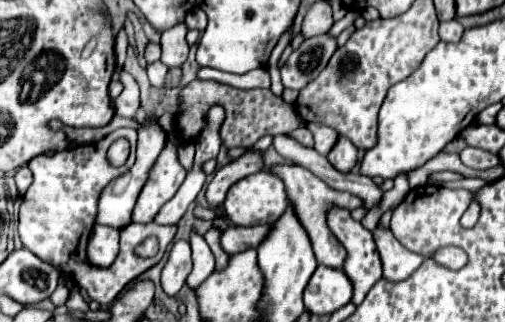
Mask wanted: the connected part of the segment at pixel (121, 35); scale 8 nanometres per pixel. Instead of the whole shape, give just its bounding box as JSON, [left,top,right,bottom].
[114,28,128,67]

